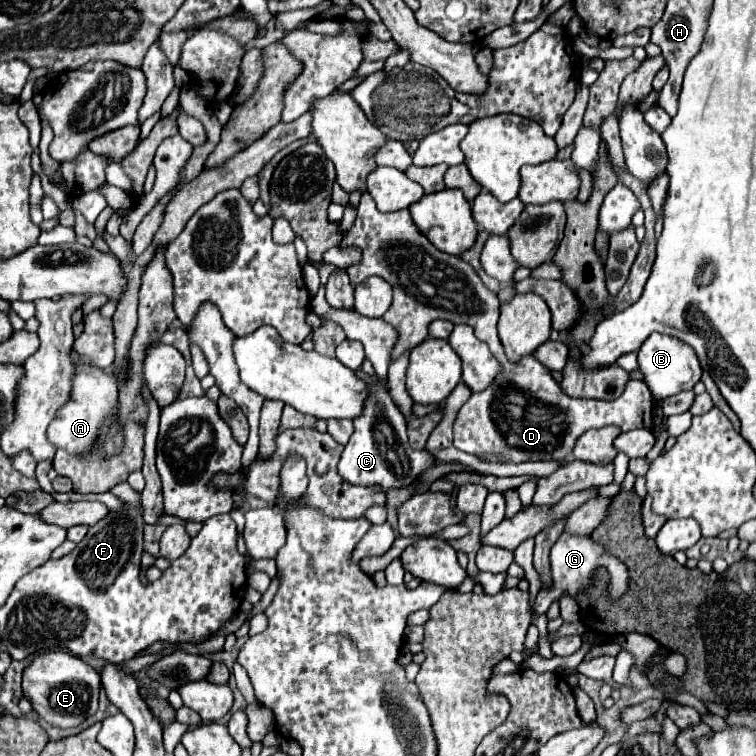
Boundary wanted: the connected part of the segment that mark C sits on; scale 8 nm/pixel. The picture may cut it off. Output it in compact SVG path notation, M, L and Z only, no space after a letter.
M376 378L370 384L370 404L366 404L366 408L362 408L362 416L354 420L354 434L350 436L350 442L346 444L346 450L338 462L340 476L350 484L378 484L384 492L390 488L408 486L418 478L418 474L436 466L436 458L430 452L418 452L410 448L406 436L406 420L398 406L392 402L386 382L386 378Z

